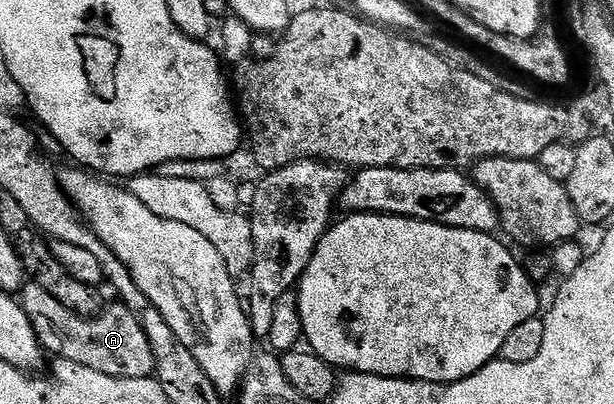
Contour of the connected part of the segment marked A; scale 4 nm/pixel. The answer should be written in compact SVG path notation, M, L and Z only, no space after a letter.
M29 281L19 292L21 308L27 313L37 334L37 341L46 352L57 359L75 361L75 365L87 365L95 373L107 373L107 377L120 379L148 379L154 374L155 360L151 341L143 329L141 319L120 301L113 301L92 317L86 317L67 309L38 283Z

